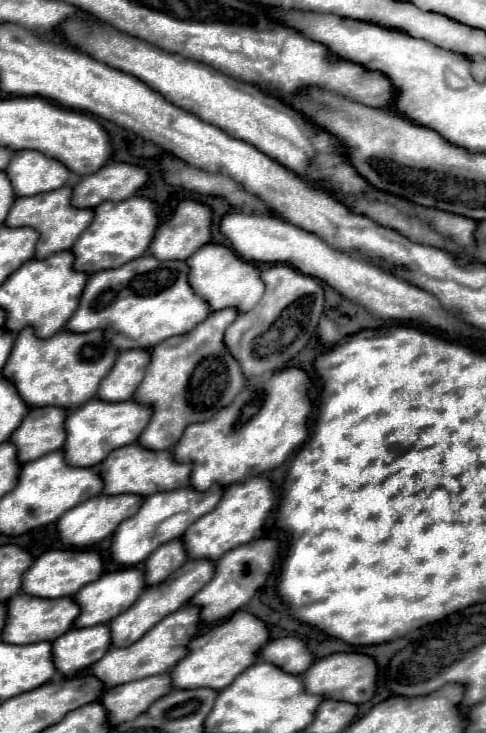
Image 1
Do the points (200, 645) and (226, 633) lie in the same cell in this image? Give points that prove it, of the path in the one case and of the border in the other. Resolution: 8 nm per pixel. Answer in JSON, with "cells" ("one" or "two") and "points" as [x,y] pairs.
{"cells":"one","points":[[212,635]]}

